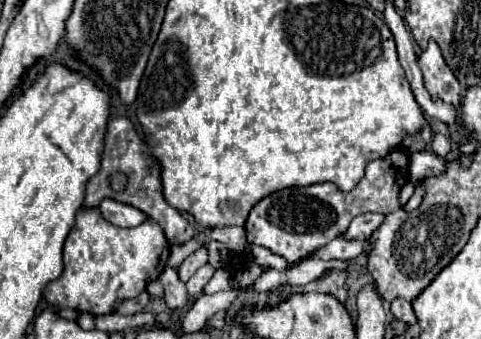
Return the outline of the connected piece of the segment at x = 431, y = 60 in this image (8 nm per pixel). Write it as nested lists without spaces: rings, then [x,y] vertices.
[[[430,41],[428,47],[418,55],[418,65],[424,75],[424,85],[432,97],[460,105],[460,83],[454,77],[452,69],[446,65],[436,41]]]

